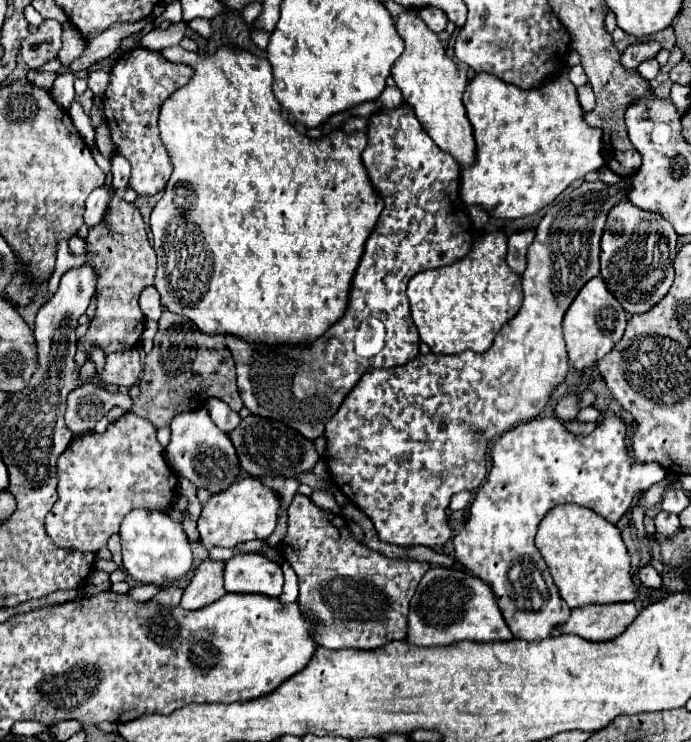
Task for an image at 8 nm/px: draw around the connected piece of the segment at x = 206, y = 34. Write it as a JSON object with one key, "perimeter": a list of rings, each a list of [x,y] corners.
{"perimeter":[[[202,18],[193,19],[193,21],[190,21],[188,23],[188,26],[192,30],[200,33],[200,35],[207,40],[213,34],[213,29],[212,29],[212,26],[211,26],[211,22],[208,19],[207,20],[202,19]]]}

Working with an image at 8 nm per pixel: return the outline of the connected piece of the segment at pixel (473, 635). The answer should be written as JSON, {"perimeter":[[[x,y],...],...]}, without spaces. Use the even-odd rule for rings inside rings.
{"perimeter":[[[431,567],[419,581],[409,603],[407,625],[405,641],[417,647],[443,647],[459,641],[489,643],[515,639],[505,619],[501,619],[501,611],[497,611],[497,601],[489,587],[467,571],[445,567]]]}

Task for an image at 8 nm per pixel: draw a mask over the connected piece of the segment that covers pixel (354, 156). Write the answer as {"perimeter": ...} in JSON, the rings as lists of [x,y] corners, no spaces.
{"perimeter":[[[179,45],[161,49],[161,55],[173,63],[185,63],[195,69],[193,79],[175,91],[161,107],[159,129],[161,139],[173,161],[173,175],[165,187],[161,201],[155,205],[151,213],[151,231],[153,231],[153,249],[157,253],[157,273],[153,287],[161,297],[161,307],[171,313],[183,315],[195,323],[201,333],[207,335],[235,335],[247,343],[263,343],[263,345],[309,345],[313,339],[319,339],[333,323],[337,323],[345,309],[351,289],[351,279],[363,255],[363,245],[371,235],[381,211],[383,199],[375,191],[367,169],[361,161],[361,151],[367,145],[367,135],[355,132],[347,135],[343,131],[333,131],[329,137],[311,141],[301,139],[297,129],[281,117],[281,105],[277,103],[271,83],[271,65],[267,59],[259,59],[245,51],[235,51],[231,47],[221,47],[215,55],[199,55],[181,49]]]}

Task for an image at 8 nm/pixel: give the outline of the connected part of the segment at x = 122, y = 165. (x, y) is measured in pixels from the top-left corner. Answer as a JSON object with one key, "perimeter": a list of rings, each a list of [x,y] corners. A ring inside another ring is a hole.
{"perimeter":[[[115,155],[111,159],[111,173],[113,173],[113,187],[125,189],[129,183],[129,163],[121,159],[121,155]]]}

